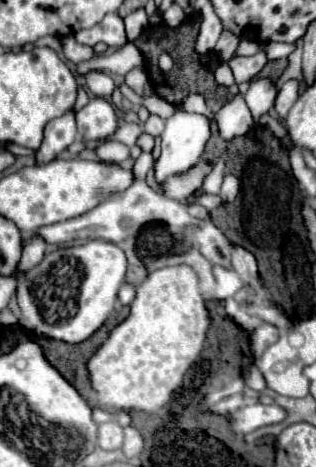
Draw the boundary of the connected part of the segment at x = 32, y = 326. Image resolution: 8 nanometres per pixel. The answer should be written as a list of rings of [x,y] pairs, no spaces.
[[[88,241],[78,247],[56,249],[42,259],[32,271],[22,275],[18,283],[18,303],[22,309],[22,325],[42,337],[80,343],[88,339],[108,315],[114,311],[116,295],[126,275],[124,251],[108,241]]]

